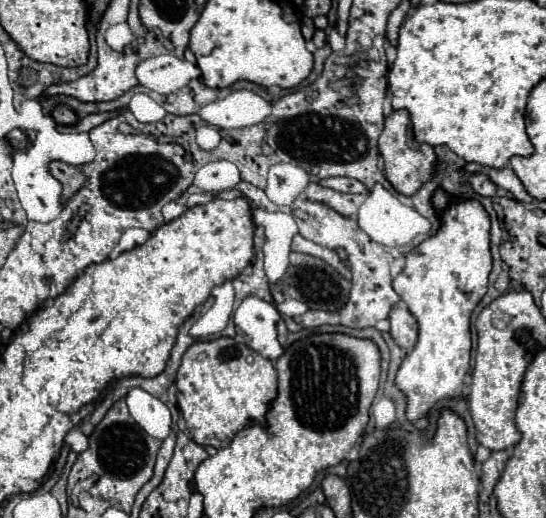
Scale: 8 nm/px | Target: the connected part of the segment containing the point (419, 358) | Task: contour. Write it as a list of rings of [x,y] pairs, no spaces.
[[[444,190],[434,194],[434,206],[440,210],[442,226],[440,230],[426,238],[416,252],[406,256],[406,266],[398,278],[394,278],[394,290],[406,302],[410,314],[418,322],[418,342],[412,352],[406,354],[402,366],[396,374],[396,386],[406,396],[406,418],[414,428],[428,428],[428,412],[440,400],[462,398],[464,376],[470,368],[470,350],[472,350],[472,334],[470,334],[470,316],[482,296],[486,294],[488,274],[492,268],[490,256],[490,218],[484,206],[478,200],[464,200],[448,206],[450,196]]]

